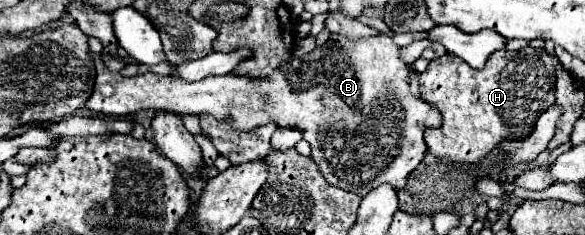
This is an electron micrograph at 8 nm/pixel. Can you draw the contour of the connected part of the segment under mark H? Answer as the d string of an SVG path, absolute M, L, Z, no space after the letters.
M507 49L495 51L483 69L471 69L463 59L445 53L421 73L421 95L435 105L443 115L439 129L425 131L425 143L441 161L477 163L499 141L525 137L535 125L535 117L555 103L557 55L543 53L541 57L511 57Z

